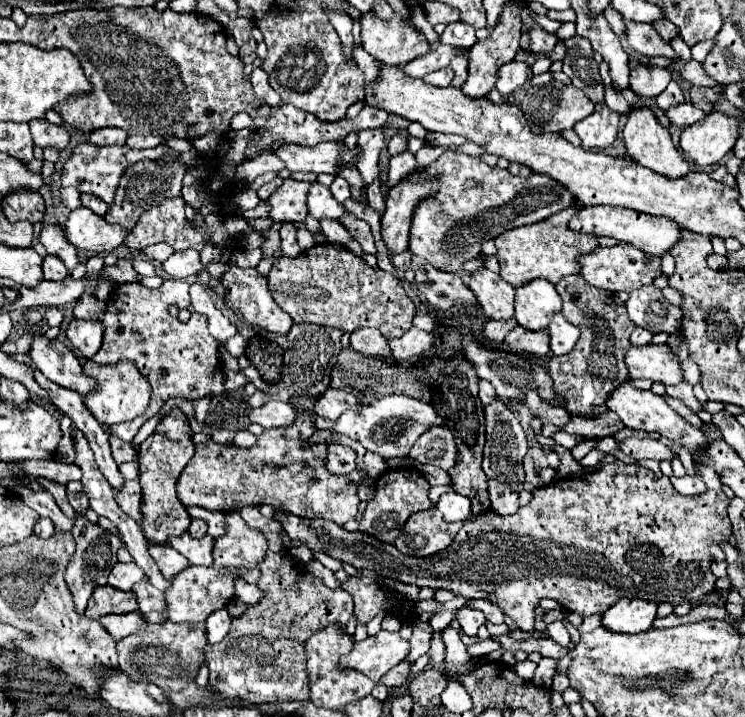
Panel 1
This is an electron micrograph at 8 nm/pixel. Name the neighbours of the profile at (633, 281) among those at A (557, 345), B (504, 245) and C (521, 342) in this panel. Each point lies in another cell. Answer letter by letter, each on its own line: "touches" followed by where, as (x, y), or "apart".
A: apart
B: touches (582, 254)
C: apart

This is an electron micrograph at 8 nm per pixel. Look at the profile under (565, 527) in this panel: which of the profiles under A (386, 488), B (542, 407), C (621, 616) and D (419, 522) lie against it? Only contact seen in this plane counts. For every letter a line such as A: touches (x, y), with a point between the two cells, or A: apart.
A: touches (375, 537)
B: apart
C: touches (632, 597)
D: touches (433, 553)

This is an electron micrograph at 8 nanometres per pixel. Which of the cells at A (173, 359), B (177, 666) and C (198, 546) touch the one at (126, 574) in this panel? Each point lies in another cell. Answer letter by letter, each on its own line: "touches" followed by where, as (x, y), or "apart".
A: apart
B: apart
C: apart

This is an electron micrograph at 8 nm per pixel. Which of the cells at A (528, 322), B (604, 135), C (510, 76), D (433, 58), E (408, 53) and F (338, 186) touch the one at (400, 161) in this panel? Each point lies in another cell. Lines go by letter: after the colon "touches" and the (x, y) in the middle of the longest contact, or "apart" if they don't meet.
A: apart
B: apart
C: apart
D: apart
E: apart
F: apart

